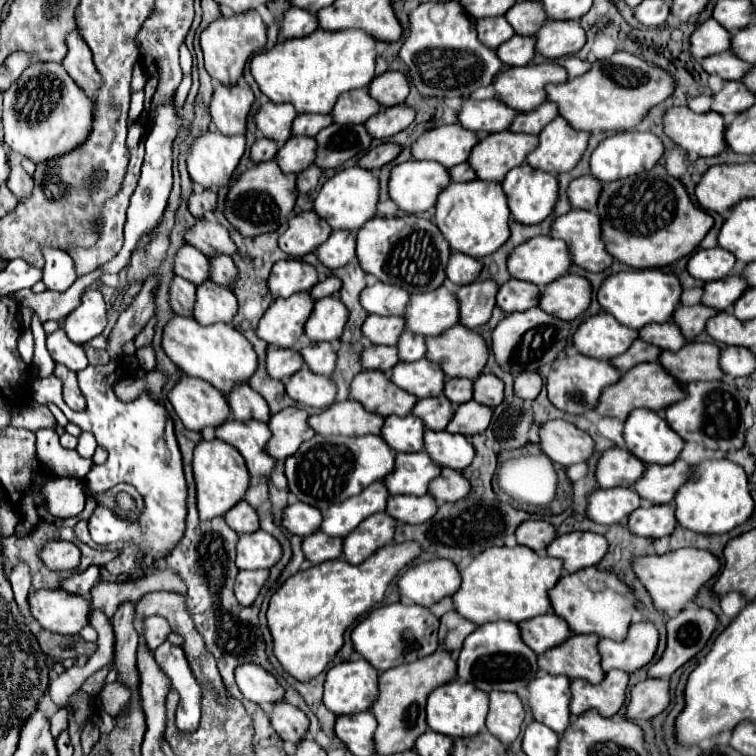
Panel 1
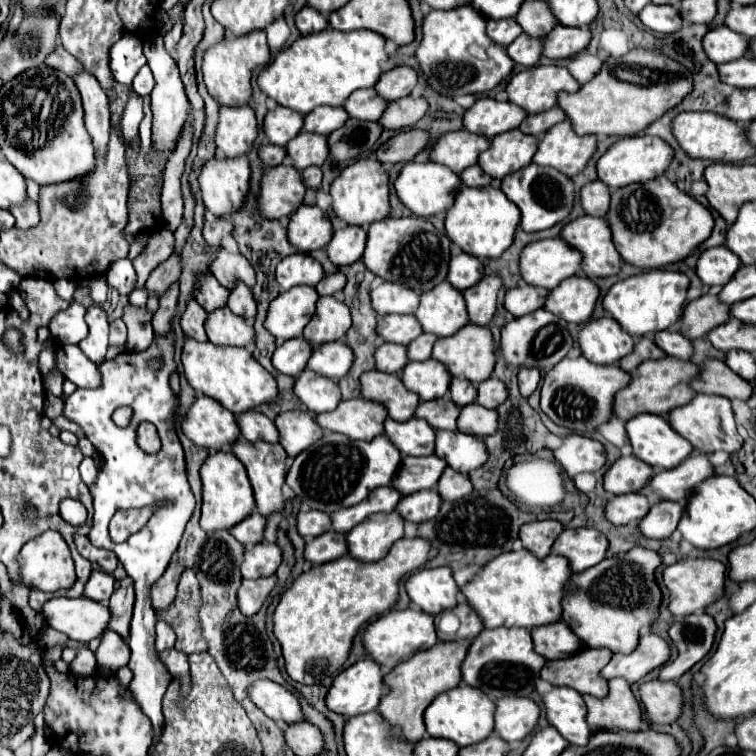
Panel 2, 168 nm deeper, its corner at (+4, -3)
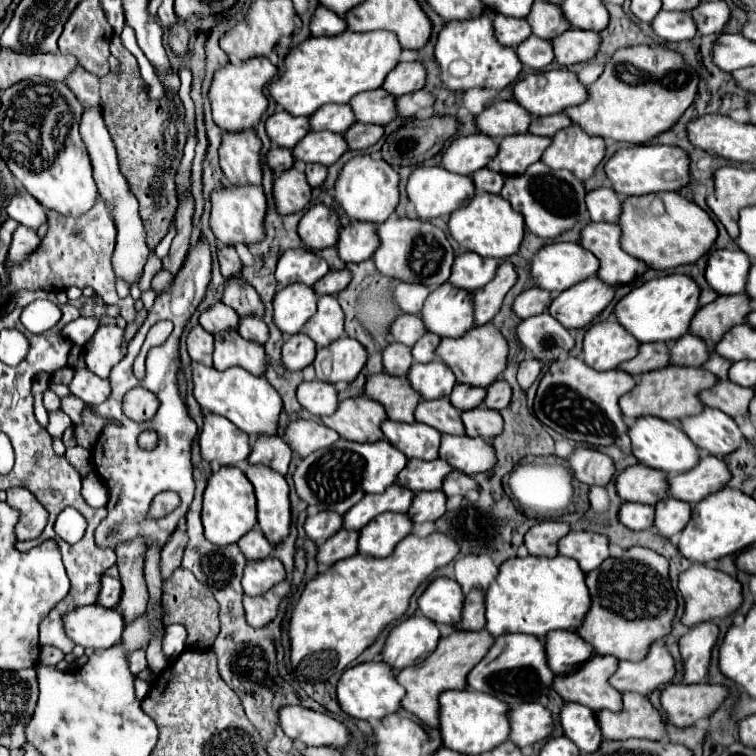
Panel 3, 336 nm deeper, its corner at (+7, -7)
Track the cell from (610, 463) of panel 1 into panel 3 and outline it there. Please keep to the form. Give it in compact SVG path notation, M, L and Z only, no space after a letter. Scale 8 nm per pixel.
M634 464L616 478L616 492L622 500L656 504L666 496L666 480L668 474L642 464Z

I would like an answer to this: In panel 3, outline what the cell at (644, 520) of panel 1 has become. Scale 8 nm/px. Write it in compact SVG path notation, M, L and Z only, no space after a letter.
M664 498L656 504L656 516L654 516L654 528L660 536L672 538L674 534L682 532L684 526L690 520L690 506L686 502Z

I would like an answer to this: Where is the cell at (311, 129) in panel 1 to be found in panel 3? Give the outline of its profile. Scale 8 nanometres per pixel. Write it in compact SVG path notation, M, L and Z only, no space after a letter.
M326 104L326 108L318 108L314 116L310 116L310 130L330 130L344 134L346 128L350 128L356 122L354 112L348 104Z

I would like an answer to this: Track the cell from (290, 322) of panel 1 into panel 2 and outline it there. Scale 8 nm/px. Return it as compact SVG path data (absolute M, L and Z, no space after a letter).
M297 286L281 292L271 304L265 320L265 328L279 340L291 340L303 334L303 328L315 312L319 294L311 286Z

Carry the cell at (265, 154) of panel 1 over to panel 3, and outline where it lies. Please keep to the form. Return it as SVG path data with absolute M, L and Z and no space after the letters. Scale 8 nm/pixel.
M272 146L270 152L266 154L266 164L272 168L274 176L282 174L284 170L292 168L294 166L294 156L290 150L286 148L280 148L280 146Z

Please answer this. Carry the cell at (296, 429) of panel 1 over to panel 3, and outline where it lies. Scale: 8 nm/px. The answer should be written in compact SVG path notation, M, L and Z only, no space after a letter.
M294 420L294 422L290 422L284 430L284 436L288 438L290 448L300 458L306 458L314 450L326 448L340 438L338 432L334 432L332 428L326 428L324 424L314 422L314 420Z

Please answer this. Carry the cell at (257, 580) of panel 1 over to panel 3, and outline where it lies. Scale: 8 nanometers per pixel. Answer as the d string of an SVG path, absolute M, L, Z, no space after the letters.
M282 580L262 596L244 596L244 610L246 610L248 624L254 628L266 626L276 616L278 604L288 590L290 590L288 580Z

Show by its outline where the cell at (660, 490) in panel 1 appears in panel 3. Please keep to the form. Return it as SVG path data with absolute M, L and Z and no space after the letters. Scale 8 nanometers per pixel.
M704 456L694 468L668 478L668 494L690 506L706 498L710 492L724 488L730 480L728 466L716 456Z

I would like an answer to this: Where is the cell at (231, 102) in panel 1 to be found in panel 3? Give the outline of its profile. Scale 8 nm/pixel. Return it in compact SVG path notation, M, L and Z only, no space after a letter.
M252 128L242 132L222 132L222 144L218 150L220 168L230 184L238 186L262 182L260 148L262 142Z

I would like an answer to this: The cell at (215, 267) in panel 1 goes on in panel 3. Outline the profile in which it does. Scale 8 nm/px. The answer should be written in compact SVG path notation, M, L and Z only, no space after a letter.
M242 316L238 322L238 332L246 340L254 340L264 344L268 340L268 326L258 316Z

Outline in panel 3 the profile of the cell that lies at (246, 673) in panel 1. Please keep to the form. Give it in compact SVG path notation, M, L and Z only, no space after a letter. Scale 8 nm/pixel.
M282 706L278 710L278 724L286 736L302 746L328 744L342 748L350 740L350 734L340 722L304 706Z

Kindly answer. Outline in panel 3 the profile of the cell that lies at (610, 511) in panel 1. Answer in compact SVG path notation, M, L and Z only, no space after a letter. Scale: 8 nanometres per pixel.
M624 502L618 512L618 518L630 530L646 530L652 526L654 506L638 504L638 502Z

